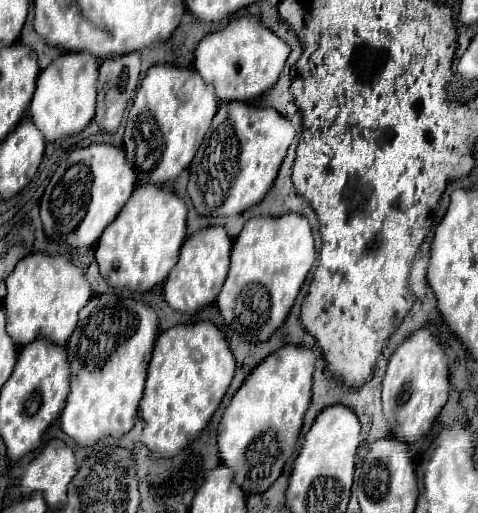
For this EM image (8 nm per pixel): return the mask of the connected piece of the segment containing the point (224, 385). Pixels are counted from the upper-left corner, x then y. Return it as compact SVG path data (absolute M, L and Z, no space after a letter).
M202 320L202 322L190 324L190 326L174 326L158 336L154 354L152 354L152 360L148 366L146 390L140 400L140 418L144 420L142 442L150 450L150 456L172 458L174 454L184 450L190 442L194 442L200 436L200 432L210 422L212 414L220 406L220 402L232 382L234 366L236 366L236 362L226 344L224 334L210 320Z

